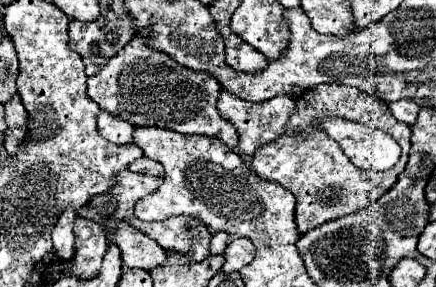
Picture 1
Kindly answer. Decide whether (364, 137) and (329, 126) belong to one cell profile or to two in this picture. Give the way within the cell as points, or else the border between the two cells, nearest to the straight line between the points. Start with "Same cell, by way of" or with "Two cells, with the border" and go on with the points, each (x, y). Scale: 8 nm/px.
Same cell, by way of (347, 130)

